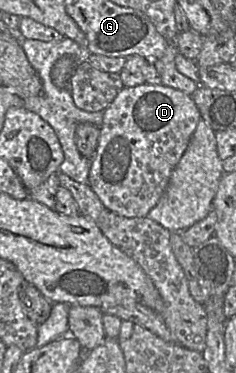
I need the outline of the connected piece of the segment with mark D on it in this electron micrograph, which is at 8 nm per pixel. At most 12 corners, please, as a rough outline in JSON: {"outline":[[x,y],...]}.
{"outline":[[163,84],[103,111],[88,184],[145,217],[201,120]]}

